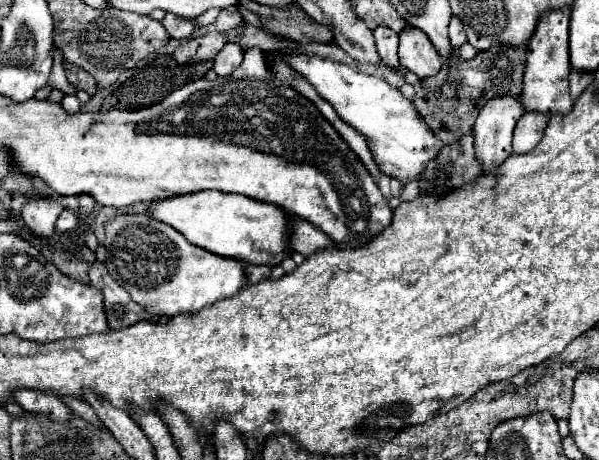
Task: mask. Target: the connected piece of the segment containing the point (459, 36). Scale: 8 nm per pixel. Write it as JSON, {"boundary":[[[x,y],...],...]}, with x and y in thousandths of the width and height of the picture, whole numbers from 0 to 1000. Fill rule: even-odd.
{"boundary":[[[753,37],[753,50],[750,50],[750,85],[753,85],[753,98],[763,107],[763,102],[770,102],[776,89],[780,89],[780,80],[776,80],[776,63],[773,63],[773,50],[770,50],[770,41],[766,37]]]}

